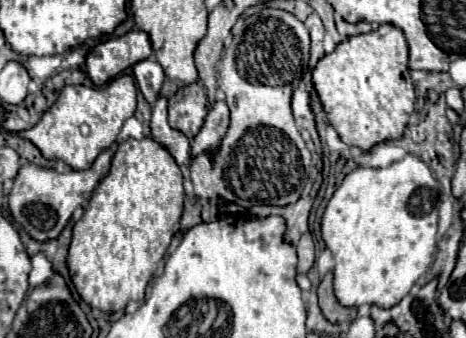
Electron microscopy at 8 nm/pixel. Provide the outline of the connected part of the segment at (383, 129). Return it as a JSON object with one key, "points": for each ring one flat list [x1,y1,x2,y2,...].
{"points":[[394,25,350,37,330,55,324,55,314,71,312,83,318,91,330,125,346,145,370,151,376,143,400,139,414,111,414,83,408,71,408,43]]}

